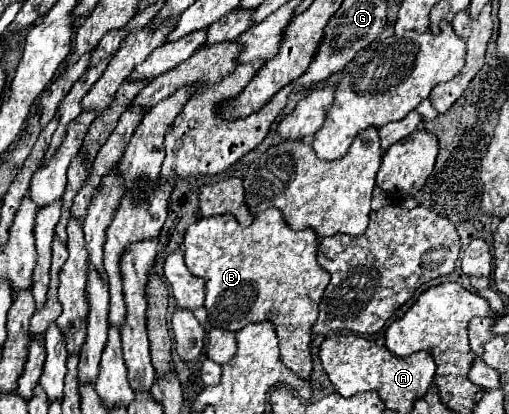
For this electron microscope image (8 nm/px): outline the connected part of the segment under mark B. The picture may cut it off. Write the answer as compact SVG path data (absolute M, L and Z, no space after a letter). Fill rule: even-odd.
M268 208L266 212L260 212L246 228L242 228L238 220L234 220L234 216L200 218L186 230L182 246L188 270L194 276L204 278L206 282L204 308L208 310L208 326L238 332L250 322L274 322L280 340L282 362L300 378L308 378L312 370L310 334L318 318L318 304L322 300L326 284L330 282L330 274L318 264L318 236L314 236L310 228L294 232L286 224L286 220L282 220L282 212L278 212L278 208Z

